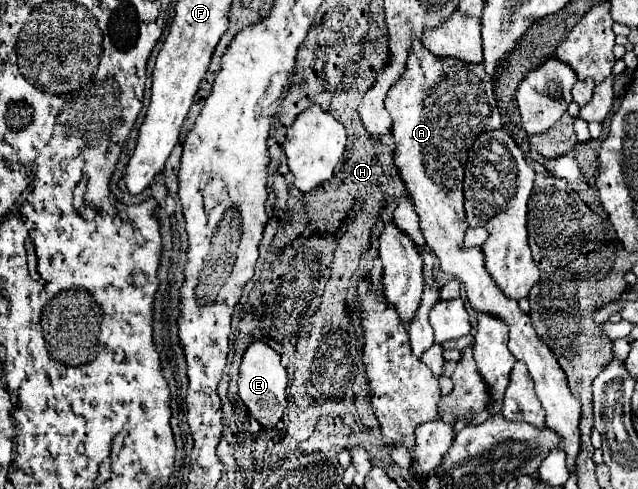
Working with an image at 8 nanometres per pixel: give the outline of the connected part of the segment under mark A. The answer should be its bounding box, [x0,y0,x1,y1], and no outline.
[386,40,580,472]

